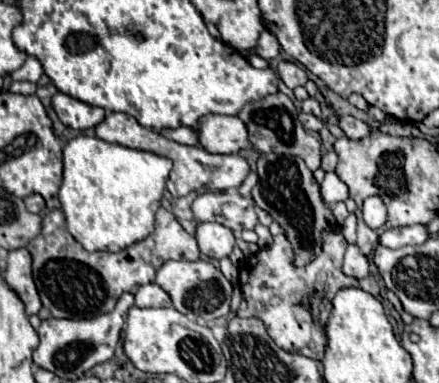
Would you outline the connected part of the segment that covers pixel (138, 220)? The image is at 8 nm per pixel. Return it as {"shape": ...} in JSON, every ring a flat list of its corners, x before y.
{"shape":[[77,136,63,148,63,184,59,190,61,210,69,234,87,250,119,252,153,232,155,212,161,206,171,160,109,144,97,136]]}

